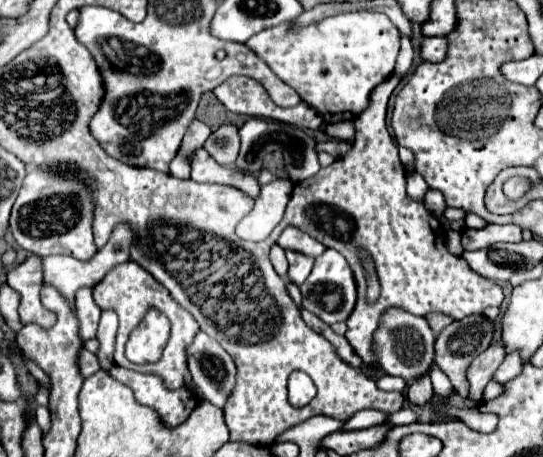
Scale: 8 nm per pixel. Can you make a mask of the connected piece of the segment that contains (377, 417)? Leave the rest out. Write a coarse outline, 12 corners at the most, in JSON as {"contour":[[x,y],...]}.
{"contour":[[360,410],[342,429],[352,431],[383,423],[387,413]]}

